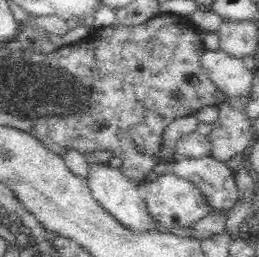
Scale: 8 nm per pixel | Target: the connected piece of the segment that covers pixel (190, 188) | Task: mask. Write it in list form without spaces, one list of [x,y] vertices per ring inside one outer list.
[[[173,172],[148,180],[142,197],[149,215],[165,227],[187,227],[209,212],[200,190]]]

